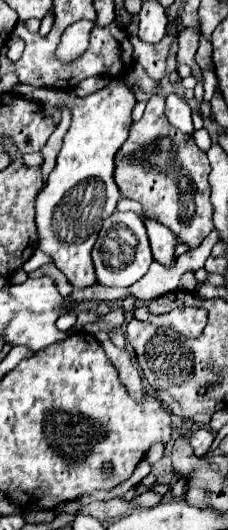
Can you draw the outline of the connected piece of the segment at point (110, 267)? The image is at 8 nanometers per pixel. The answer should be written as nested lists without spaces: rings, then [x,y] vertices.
[[[113,212],[107,220],[103,220],[103,226],[101,226],[101,232],[97,236],[91,256],[93,256],[93,264],[97,272],[97,282],[101,286],[123,286],[125,288],[141,280],[153,262],[143,216],[135,212]]]

